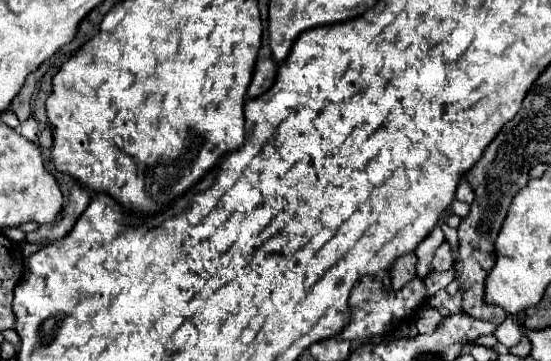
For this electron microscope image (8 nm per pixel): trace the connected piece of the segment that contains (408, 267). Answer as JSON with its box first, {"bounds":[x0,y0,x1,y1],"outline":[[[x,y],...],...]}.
{"bounds":[394,254,416,290],"outline":[[[410,254],[408,258],[400,258],[398,266],[394,266],[394,290],[402,288],[414,274],[416,274],[416,256]]]}

